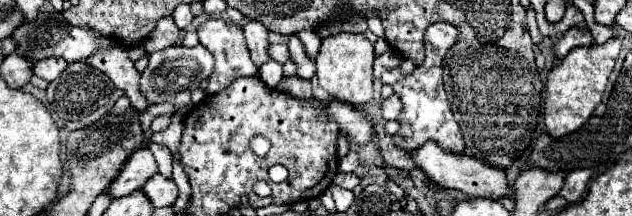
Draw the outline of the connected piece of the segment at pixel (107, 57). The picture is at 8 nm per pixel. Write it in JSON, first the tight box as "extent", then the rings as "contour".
{"extent":[88,50,150,112],"contour":[[[100,50],[94,58],[88,62],[90,66],[104,72],[116,88],[124,90],[124,94],[130,98],[132,106],[140,112],[146,112],[150,108],[150,102],[140,92],[140,74],[134,68],[134,62],[128,60],[126,50]]]}

